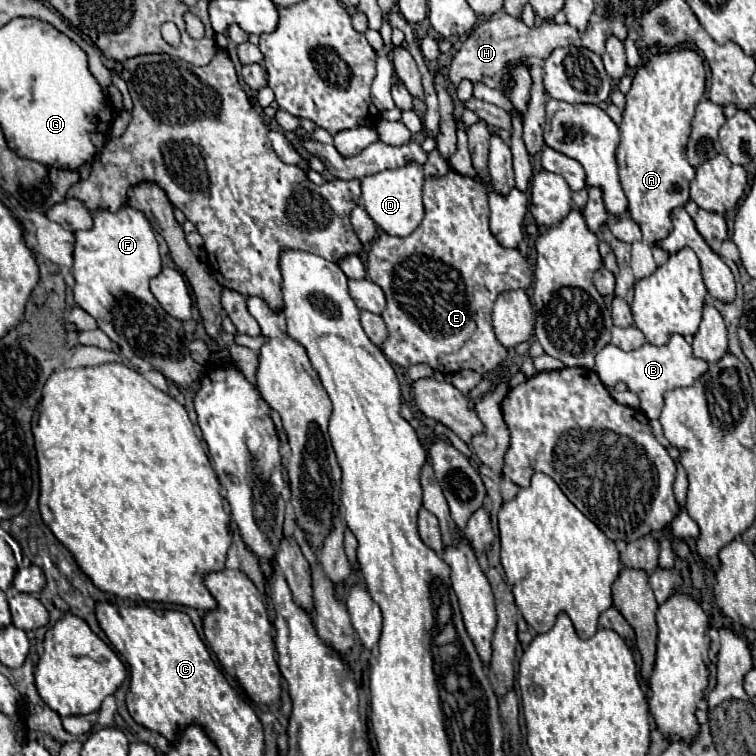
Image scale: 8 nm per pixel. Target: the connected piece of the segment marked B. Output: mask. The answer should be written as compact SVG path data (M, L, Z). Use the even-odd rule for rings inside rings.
M674 334L670 338L670 342L666 346L660 346L660 348L646 342L638 350L624 352L622 348L618 348L614 344L606 344L598 352L596 366L594 366L594 372L598 374L598 378L602 380L604 386L614 386L616 382L624 382L628 386L628 390L640 398L642 412L652 420L660 416L664 394L668 390L692 386L706 370L708 370L708 364L704 360L694 358L692 346L678 334Z

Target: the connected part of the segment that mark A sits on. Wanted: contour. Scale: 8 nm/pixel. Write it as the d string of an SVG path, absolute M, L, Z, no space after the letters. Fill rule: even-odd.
M674 50L656 54L636 70L630 92L626 94L624 118L620 122L620 144L616 162L620 182L628 198L628 214L642 230L642 242L654 248L672 230L670 214L690 200L688 184L694 168L686 158L690 122L696 104L704 96L706 72L702 58L694 50Z

